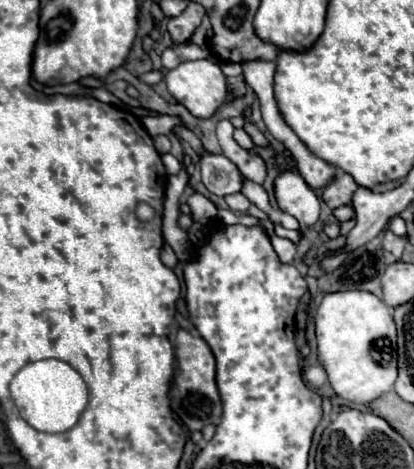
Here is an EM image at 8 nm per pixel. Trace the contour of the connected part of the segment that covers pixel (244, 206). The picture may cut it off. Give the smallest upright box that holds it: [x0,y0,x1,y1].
[225,194,251,212]

